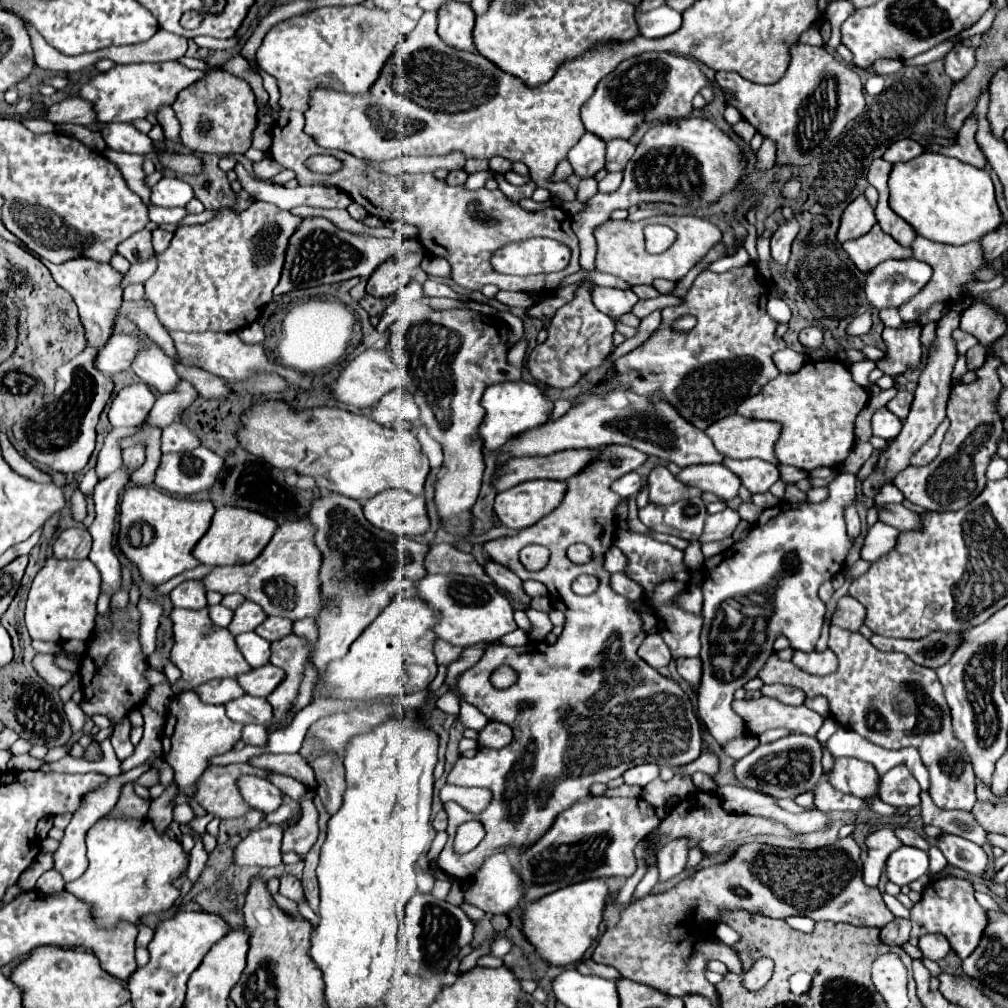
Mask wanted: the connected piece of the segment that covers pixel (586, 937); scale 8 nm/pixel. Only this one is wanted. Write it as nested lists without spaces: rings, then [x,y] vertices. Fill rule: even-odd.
[[[592,878],[572,886],[564,886],[536,904],[526,904],[524,912],[524,934],[534,944],[540,958],[548,960],[552,966],[566,966],[584,956],[594,938],[598,936],[598,926],[602,922],[602,910],[610,896],[606,878]]]

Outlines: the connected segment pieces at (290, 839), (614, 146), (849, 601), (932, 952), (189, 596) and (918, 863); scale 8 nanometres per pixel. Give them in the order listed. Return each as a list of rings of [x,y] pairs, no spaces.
[[[310,790],[308,796],[300,802],[300,806],[304,806],[304,816],[300,818],[300,822],[296,826],[292,826],[284,832],[282,848],[280,848],[282,852],[294,850],[304,858],[308,854],[308,850],[316,844],[320,830],[318,830],[318,810],[316,810],[312,798],[314,798],[314,792]]]
[[[608,140],[608,152],[606,152],[606,168],[608,172],[618,172],[624,170],[628,160],[634,154],[634,144],[630,140]]]
[[[842,596],[836,604],[832,624],[856,632],[864,624],[864,616],[866,616],[866,608],[860,602],[856,602],[852,596]]]
[[[924,934],[924,936],[920,936],[918,946],[926,958],[936,960],[936,962],[942,960],[950,952],[950,944],[948,944],[946,936],[942,936],[942,934]]]
[[[186,580],[180,586],[176,586],[170,592],[170,600],[172,600],[174,608],[180,606],[180,608],[192,608],[192,610],[200,610],[208,604],[206,602],[206,590],[194,580]]]
[[[902,846],[890,854],[886,862],[886,874],[890,882],[904,886],[928,872],[928,854],[912,846]]]

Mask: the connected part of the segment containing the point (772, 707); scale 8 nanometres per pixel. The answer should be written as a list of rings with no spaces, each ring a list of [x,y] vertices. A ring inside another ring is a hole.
[[[760,696],[758,700],[734,700],[734,710],[742,716],[748,724],[748,732],[754,736],[768,728],[786,728],[794,734],[816,736],[822,722],[828,718],[806,706],[792,708],[766,696]]]

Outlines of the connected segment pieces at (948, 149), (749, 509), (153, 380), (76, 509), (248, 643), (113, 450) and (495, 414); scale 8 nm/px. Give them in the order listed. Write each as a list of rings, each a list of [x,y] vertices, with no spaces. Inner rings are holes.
[[[970,114],[964,121],[962,128],[958,132],[956,144],[952,146],[928,146],[926,150],[934,150],[938,154],[948,154],[952,158],[958,158],[966,164],[972,164],[976,168],[984,168],[986,166],[986,160],[984,160],[984,154],[980,152],[980,148],[976,148],[975,133],[978,129],[976,124],[976,118],[973,114]]]
[[[741,503],[738,513],[741,517],[741,519],[749,522],[754,523],[756,520],[758,520],[760,514],[762,512],[762,509],[760,509],[758,506],[754,505],[753,503]]]
[[[140,332],[140,336],[144,336],[144,348],[140,352],[140,356],[136,358],[136,362],[132,364],[132,370],[152,388],[156,388],[160,394],[166,392],[174,392],[174,388],[180,382],[180,376],[176,374],[176,360],[166,356],[164,350],[154,344],[146,334]]]
[[[74,492],[72,496],[72,516],[76,522],[82,522],[86,518],[86,500],[82,492]]]
[[[256,632],[236,636],[236,644],[252,668],[260,668],[270,662],[270,642],[260,638]]]
[[[114,428],[106,436],[104,446],[102,446],[100,454],[98,454],[98,464],[96,464],[96,476],[98,476],[98,480],[104,478],[104,476],[108,476],[110,472],[114,472],[114,468],[120,466],[120,460],[122,460],[120,440],[136,434],[136,430],[138,428]]]
[[[516,380],[516,382],[500,382],[500,384],[488,386],[482,396],[482,406],[486,408],[486,418],[480,426],[480,434],[482,434],[484,448],[496,456],[508,438],[540,426],[548,418],[553,421],[562,417],[572,407],[572,403],[567,400],[558,400],[552,404],[552,400],[544,394],[542,386]],[[552,406],[554,406],[553,410]]]

